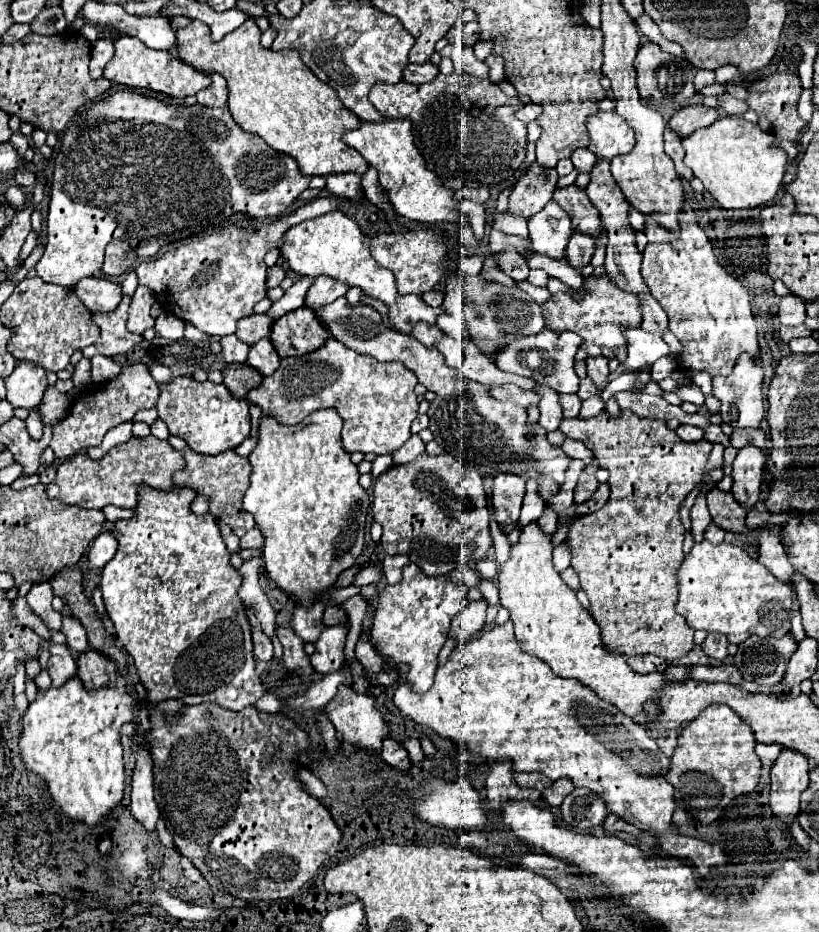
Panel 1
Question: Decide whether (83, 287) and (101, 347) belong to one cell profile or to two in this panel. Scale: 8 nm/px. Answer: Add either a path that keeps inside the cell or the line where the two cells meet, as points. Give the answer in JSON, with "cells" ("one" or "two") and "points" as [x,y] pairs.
{"cells":"two","points":[[93,313],[114,312],[114,310],[118,308],[119,303],[122,301],[123,295]]}

